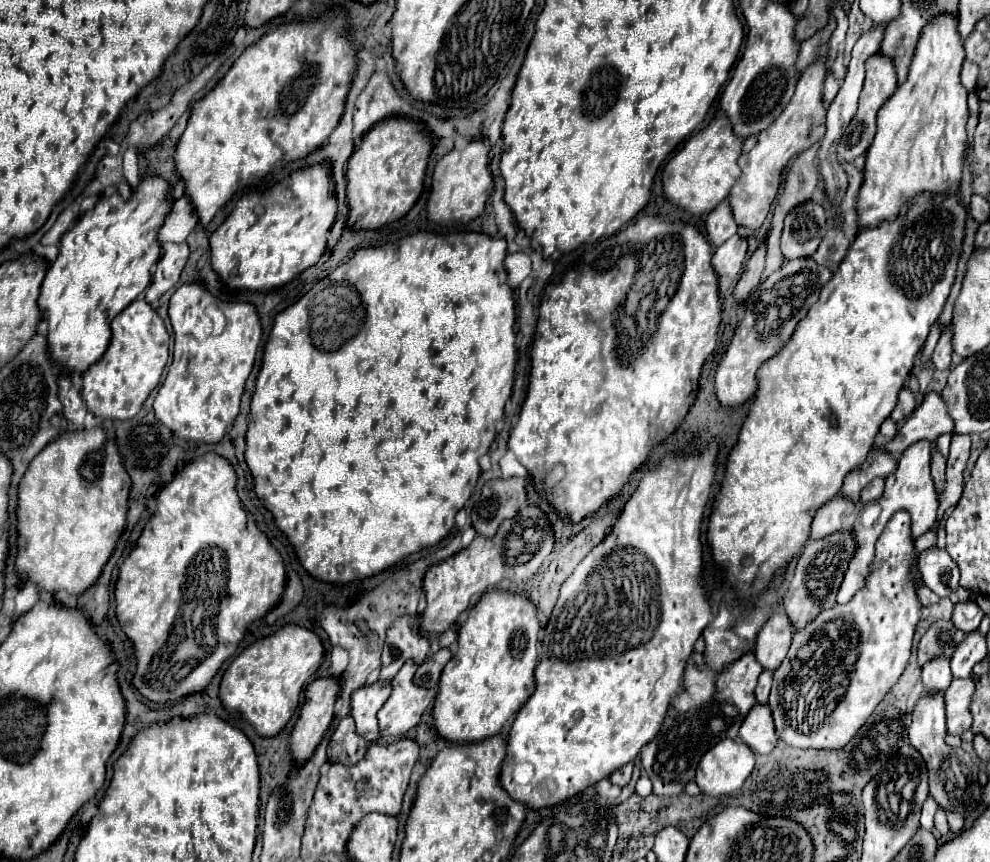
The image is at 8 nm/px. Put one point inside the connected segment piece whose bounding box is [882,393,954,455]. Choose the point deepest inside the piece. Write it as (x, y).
(929, 420)

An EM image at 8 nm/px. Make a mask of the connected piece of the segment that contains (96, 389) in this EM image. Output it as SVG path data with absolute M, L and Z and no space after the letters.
M136 299L134 303L130 303L122 313L112 319L110 327L112 341L106 353L82 375L82 397L94 417L126 421L140 411L152 389L160 383L170 355L170 337L164 327L164 321L144 299Z

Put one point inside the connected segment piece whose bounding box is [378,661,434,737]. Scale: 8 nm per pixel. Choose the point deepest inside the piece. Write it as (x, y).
(405, 706)

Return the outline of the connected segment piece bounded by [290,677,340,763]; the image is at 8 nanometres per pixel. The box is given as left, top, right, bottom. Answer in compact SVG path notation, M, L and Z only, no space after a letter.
M318 677L306 687L306 701L292 731L294 761L306 761L314 753L330 721L334 719L334 703L340 693L340 677Z

